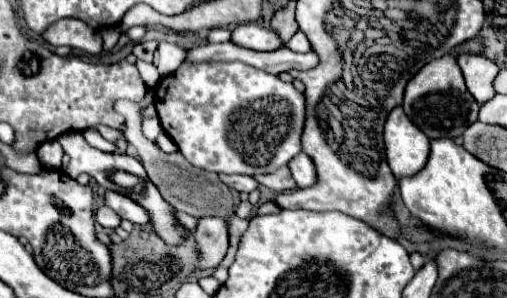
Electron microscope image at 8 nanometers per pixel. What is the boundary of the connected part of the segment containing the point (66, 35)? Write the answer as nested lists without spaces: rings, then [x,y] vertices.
[[[77,18],[55,22],[47,28],[43,38],[53,46],[71,46],[89,55],[99,55],[103,50],[101,33]]]

